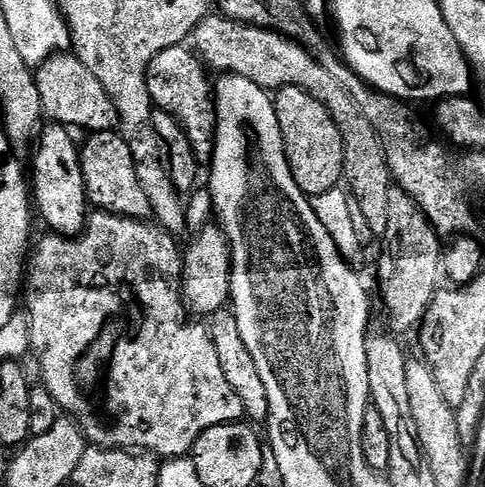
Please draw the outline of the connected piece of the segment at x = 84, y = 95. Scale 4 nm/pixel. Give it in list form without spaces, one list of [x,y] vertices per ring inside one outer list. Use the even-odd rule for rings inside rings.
[[[62,52],[49,58],[36,67],[35,77],[43,108],[54,123],[66,128],[78,126],[84,132],[113,130],[118,125],[117,109],[111,96],[107,96],[107,88],[103,88],[103,84],[99,84],[99,80],[95,80],[95,76],[89,71],[87,64],[83,64],[72,53]]]

